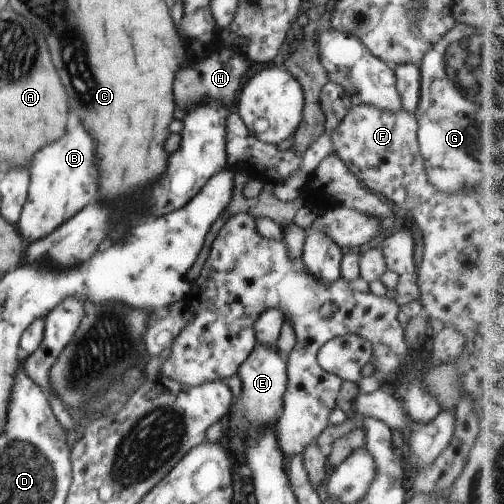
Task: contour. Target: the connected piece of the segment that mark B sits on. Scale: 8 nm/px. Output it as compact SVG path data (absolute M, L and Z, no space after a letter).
M70 116L72 128L68 126L66 134L46 144L34 154L29 166L29 187L26 202L18 220L19 233L27 244L46 238L64 222L74 218L78 210L90 204L98 192L98 158L94 136L86 126Z

